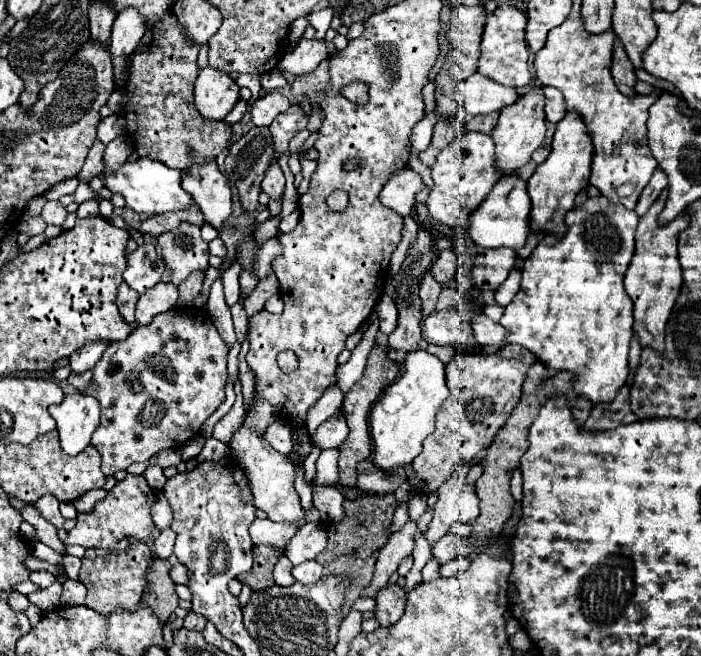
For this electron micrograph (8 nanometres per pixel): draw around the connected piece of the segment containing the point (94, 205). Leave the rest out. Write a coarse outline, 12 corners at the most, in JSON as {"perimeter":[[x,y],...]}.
{"perimeter":[[96,199],[80,203],[78,217],[98,217]]}

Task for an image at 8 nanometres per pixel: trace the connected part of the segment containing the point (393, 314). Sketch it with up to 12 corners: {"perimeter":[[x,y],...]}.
{"perimeter":[[380,297],[376,311],[380,331],[390,335],[398,321],[392,297]]}

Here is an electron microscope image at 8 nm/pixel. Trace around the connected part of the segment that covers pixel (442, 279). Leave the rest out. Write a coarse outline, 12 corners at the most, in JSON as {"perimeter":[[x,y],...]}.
{"perimeter":[[452,249],[440,251],[430,275],[446,285],[456,275],[458,257]]}

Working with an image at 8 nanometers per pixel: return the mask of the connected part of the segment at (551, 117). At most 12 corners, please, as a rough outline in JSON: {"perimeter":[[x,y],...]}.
{"perimeter":[[544,87],[546,121],[564,115],[564,97],[556,87]]}

